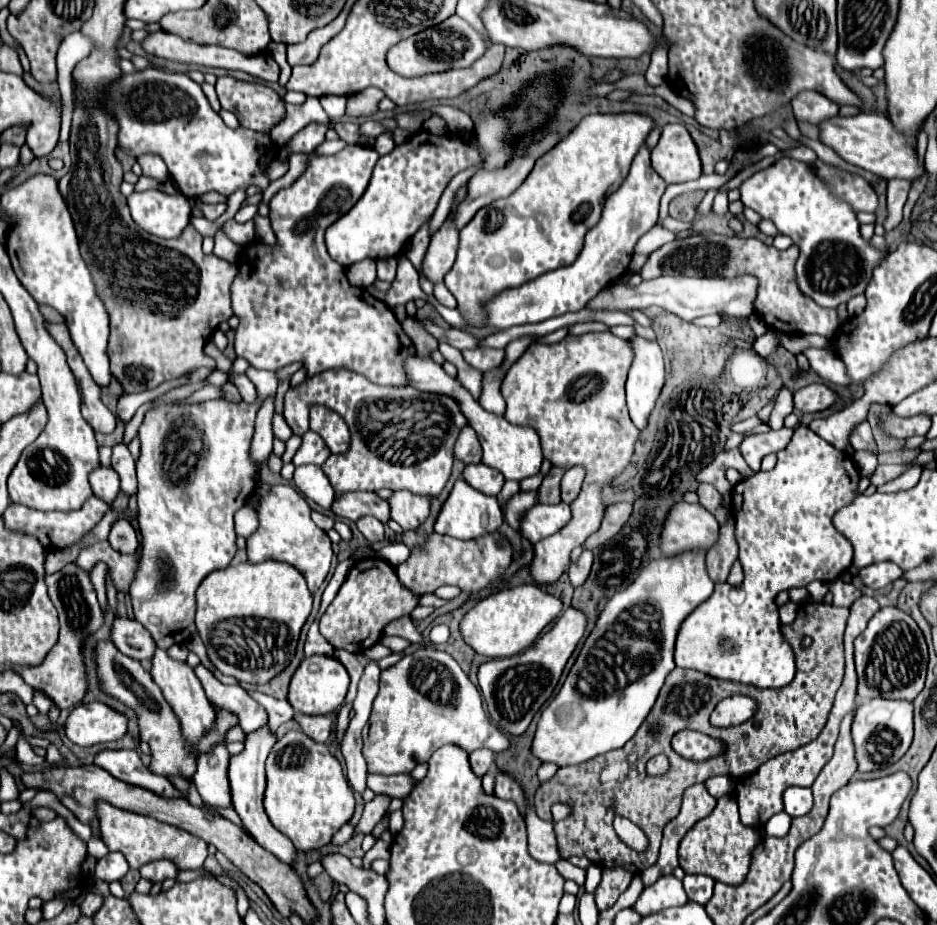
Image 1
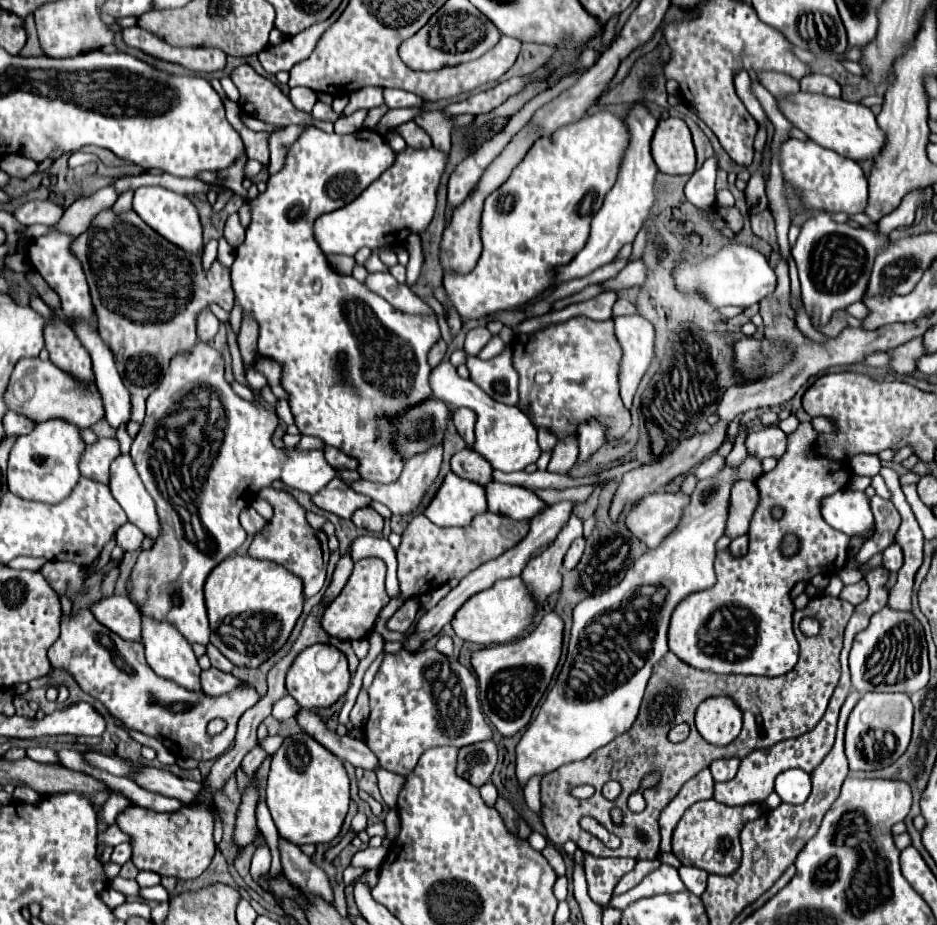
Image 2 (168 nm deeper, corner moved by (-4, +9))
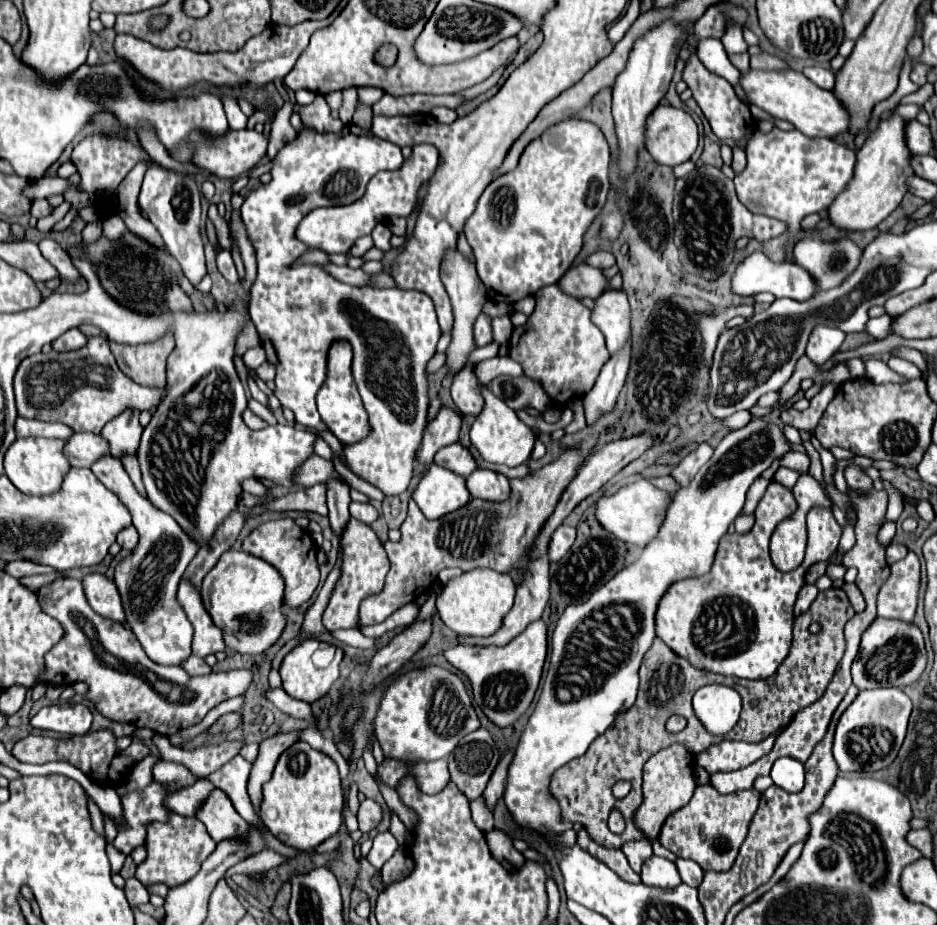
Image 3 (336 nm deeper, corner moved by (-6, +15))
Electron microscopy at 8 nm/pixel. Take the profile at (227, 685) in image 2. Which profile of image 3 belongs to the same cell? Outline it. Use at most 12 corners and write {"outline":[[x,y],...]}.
{"outline":[[191,654],[181,668],[191,676],[211,674],[203,658]]}

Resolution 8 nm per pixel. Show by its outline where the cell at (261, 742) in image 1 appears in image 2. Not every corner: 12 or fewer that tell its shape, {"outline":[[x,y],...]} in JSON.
{"outline":[[279,838],[283,874],[303,892],[327,902],[327,874],[301,848]]}

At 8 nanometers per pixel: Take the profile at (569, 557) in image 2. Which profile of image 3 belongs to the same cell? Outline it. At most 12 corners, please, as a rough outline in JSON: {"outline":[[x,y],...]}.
{"outline":[[559,526],[551,534],[547,558],[561,560],[575,542],[575,528]]}

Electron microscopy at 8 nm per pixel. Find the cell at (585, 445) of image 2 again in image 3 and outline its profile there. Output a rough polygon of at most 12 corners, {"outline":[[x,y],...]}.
{"outline":[[629,346],[611,354],[583,396],[587,422],[613,410]]}

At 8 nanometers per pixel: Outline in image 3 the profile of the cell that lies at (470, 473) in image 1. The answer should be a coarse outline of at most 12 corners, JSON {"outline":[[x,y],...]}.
{"outline":[[459,442],[441,448],[433,462],[467,476],[477,468]]}

